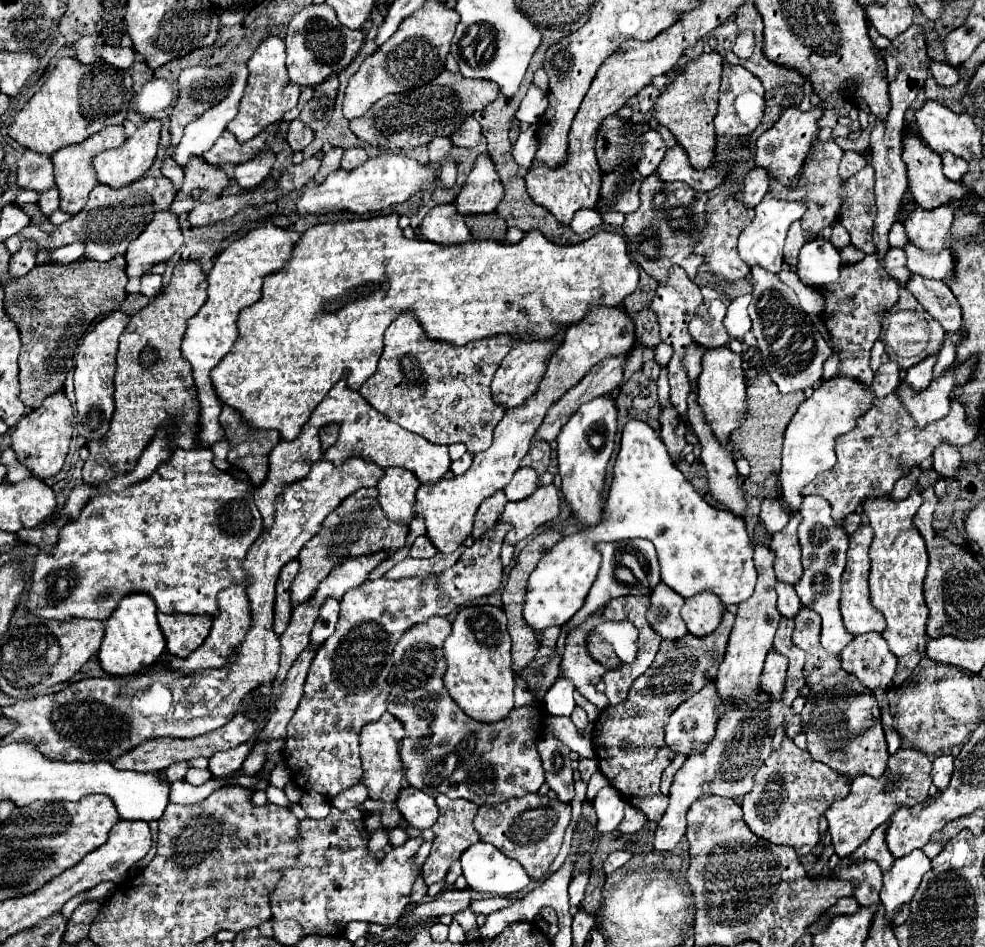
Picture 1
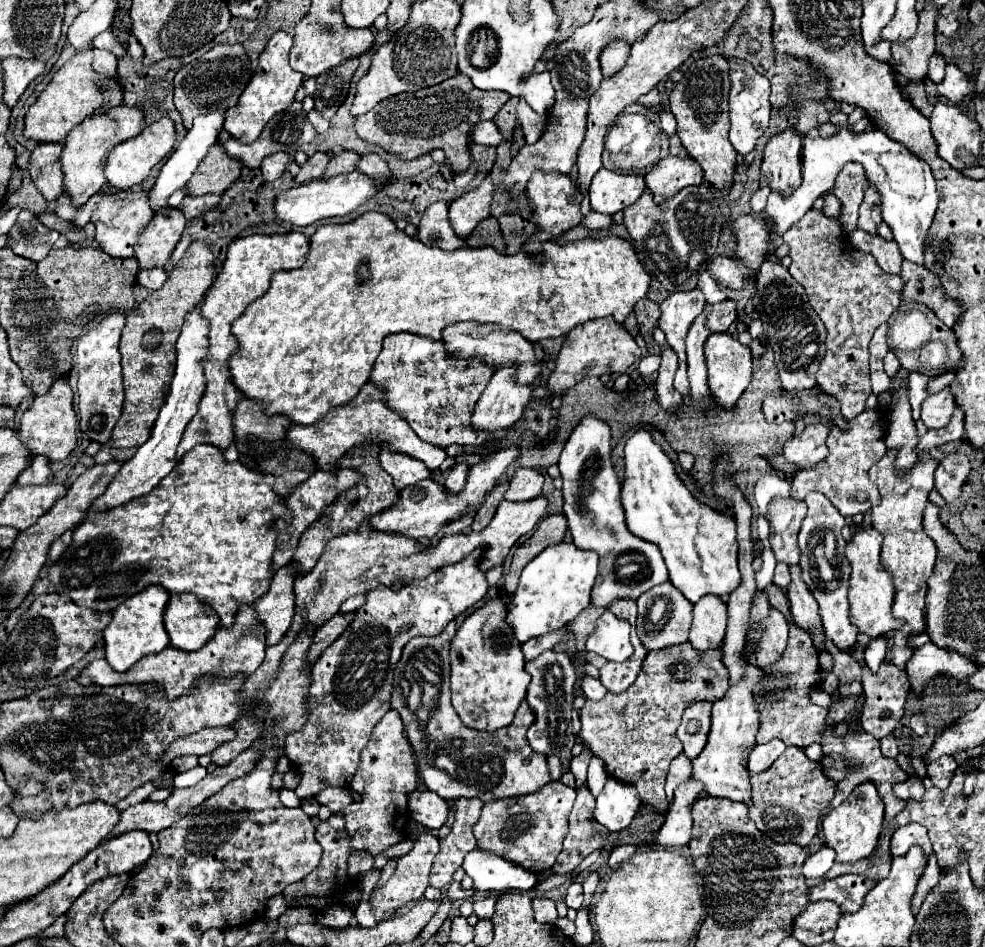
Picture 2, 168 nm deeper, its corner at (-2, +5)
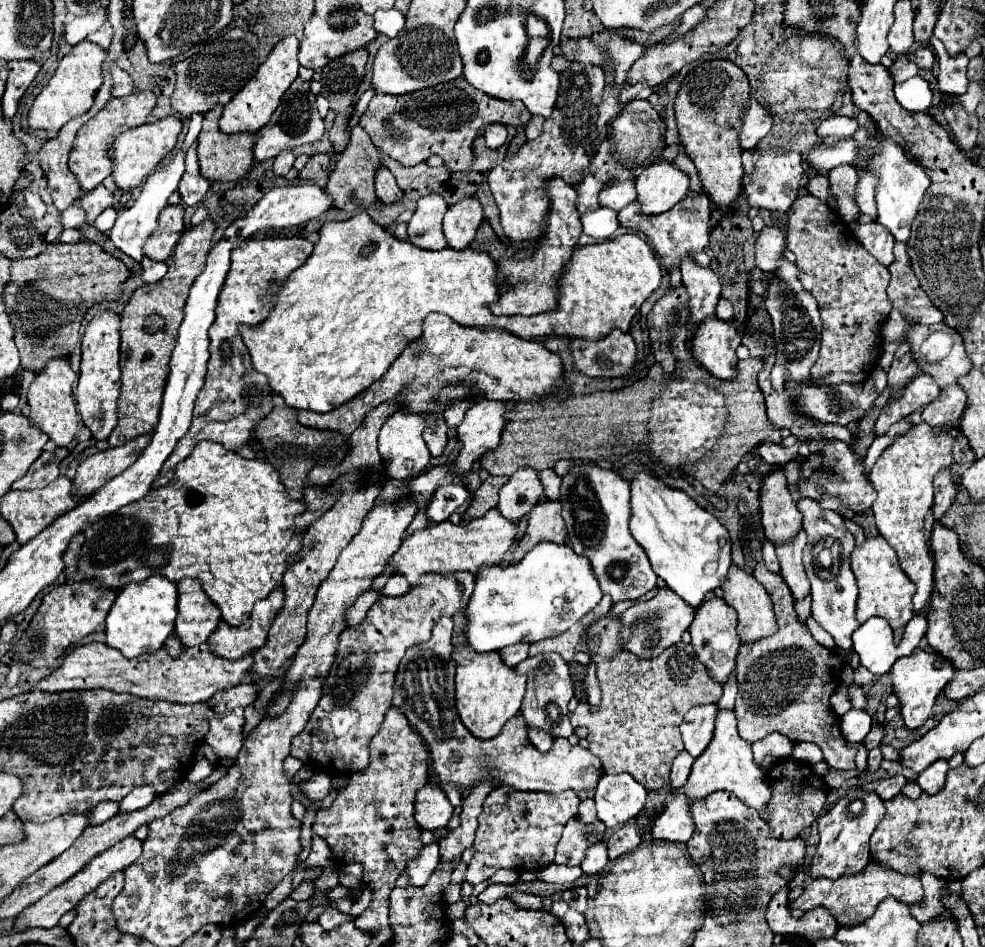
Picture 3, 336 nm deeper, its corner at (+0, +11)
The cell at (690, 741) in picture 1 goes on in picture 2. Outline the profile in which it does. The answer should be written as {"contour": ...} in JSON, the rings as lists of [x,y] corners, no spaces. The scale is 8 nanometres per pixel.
{"contour":[[[700,700],[684,710],[676,736],[684,744],[684,754],[690,760],[694,760],[706,746],[708,732],[710,732],[710,708],[712,708],[710,702]]]}

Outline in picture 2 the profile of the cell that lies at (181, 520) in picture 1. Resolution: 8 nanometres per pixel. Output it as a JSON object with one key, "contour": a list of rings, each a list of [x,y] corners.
{"contour":[[[198,444],[190,452],[186,452],[182,456],[182,460],[174,466],[174,470],[166,478],[162,478],[160,484],[152,492],[148,492],[146,496],[134,498],[128,504],[122,504],[118,508],[110,508],[110,510],[104,510],[104,512],[92,512],[92,514],[88,514],[74,528],[74,532],[72,532],[72,544],[66,548],[66,552],[62,554],[62,558],[48,566],[46,578],[52,582],[56,594],[68,594],[74,604],[78,604],[82,608],[92,608],[92,610],[98,610],[98,612],[112,612],[118,604],[122,604],[122,600],[128,600],[130,596],[142,592],[150,584],[158,584],[158,586],[166,588],[170,594],[184,594],[184,592],[188,592],[188,594],[198,596],[198,600],[202,600],[204,604],[210,604],[210,608],[214,608],[216,614],[220,616],[220,622],[226,628],[230,628],[232,622],[234,622],[236,610],[242,604],[254,602],[256,598],[260,598],[270,588],[270,578],[272,578],[270,562],[272,562],[272,554],[274,554],[274,546],[276,546],[276,532],[272,532],[270,526],[272,526],[272,522],[278,516],[286,516],[286,506],[282,504],[280,496],[274,494],[272,486],[274,486],[274,478],[272,476],[262,474],[262,472],[248,470],[240,462],[226,462],[224,456],[222,456],[222,450],[216,448],[216,446],[212,446],[212,444]]]}

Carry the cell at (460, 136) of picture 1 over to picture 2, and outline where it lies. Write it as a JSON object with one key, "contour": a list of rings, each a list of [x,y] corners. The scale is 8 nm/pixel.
{"contour":[[[482,120],[478,122],[474,128],[472,128],[472,134],[470,134],[472,142],[474,144],[484,144],[484,146],[498,146],[502,136],[496,128],[496,124],[492,120]]]}

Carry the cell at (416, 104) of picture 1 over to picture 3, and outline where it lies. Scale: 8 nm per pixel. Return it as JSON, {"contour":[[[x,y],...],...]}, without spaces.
{"contour":[[[456,78],[404,96],[376,94],[358,124],[386,156],[398,160],[402,166],[416,166],[432,154],[438,154],[452,172],[462,172],[470,170],[474,160],[472,142],[486,124],[498,122],[504,126],[526,126],[530,116],[532,114],[522,102],[496,100],[478,92],[464,78]]]}

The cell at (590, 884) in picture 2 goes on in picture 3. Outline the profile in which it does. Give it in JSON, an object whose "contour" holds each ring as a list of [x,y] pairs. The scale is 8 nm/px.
{"contour":[[[600,840],[596,842],[594,846],[590,846],[586,850],[586,858],[584,862],[580,864],[580,868],[584,870],[586,876],[592,876],[592,874],[598,874],[602,872],[602,868],[608,864],[608,854],[606,854],[606,844]]]}

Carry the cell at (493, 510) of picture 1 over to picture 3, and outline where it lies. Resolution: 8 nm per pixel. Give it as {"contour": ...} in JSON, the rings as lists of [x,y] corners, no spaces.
{"contour":[[[488,476],[482,486],[472,494],[470,506],[462,514],[462,522],[470,522],[474,518],[482,518],[488,510],[498,504],[498,490],[508,482],[506,476]]]}

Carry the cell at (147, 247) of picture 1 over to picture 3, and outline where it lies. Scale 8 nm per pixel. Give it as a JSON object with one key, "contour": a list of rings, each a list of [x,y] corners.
{"contour":[[[166,206],[160,212],[160,226],[158,230],[146,240],[144,254],[152,260],[166,262],[176,248],[180,234],[184,230],[184,208],[178,206]]]}

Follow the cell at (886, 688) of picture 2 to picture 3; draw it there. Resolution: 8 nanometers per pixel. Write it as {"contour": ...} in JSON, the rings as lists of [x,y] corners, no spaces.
{"contour":[[[874,724],[874,726],[872,726],[872,730],[866,734],[866,738],[862,740],[862,744],[866,746],[866,750],[872,750],[872,748],[880,746],[882,736],[884,736],[884,728],[882,728],[880,724]]]}

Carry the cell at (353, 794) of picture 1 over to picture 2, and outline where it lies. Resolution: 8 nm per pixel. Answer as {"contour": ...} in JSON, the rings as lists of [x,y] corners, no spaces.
{"contour":[[[326,788],[316,796],[316,800],[320,804],[326,804],[332,812],[340,812],[342,808],[346,808],[354,802],[348,788]]]}

